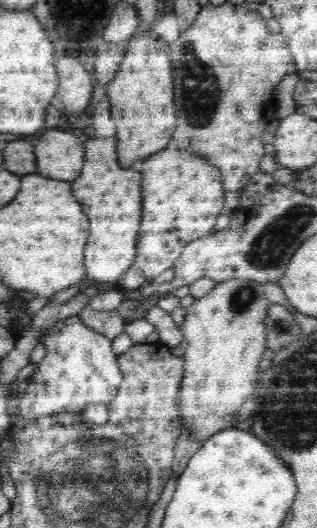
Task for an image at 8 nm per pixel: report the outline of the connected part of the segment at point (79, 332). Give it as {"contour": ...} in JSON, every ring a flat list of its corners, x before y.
{"contour":[[79,314,54,323,40,335,38,342,45,345,46,355,28,380,25,394,17,394,21,420,37,420,64,411,82,414,88,403,108,406,114,399,123,381,118,356,112,351,111,339,94,331,88,322,84,324]]}

